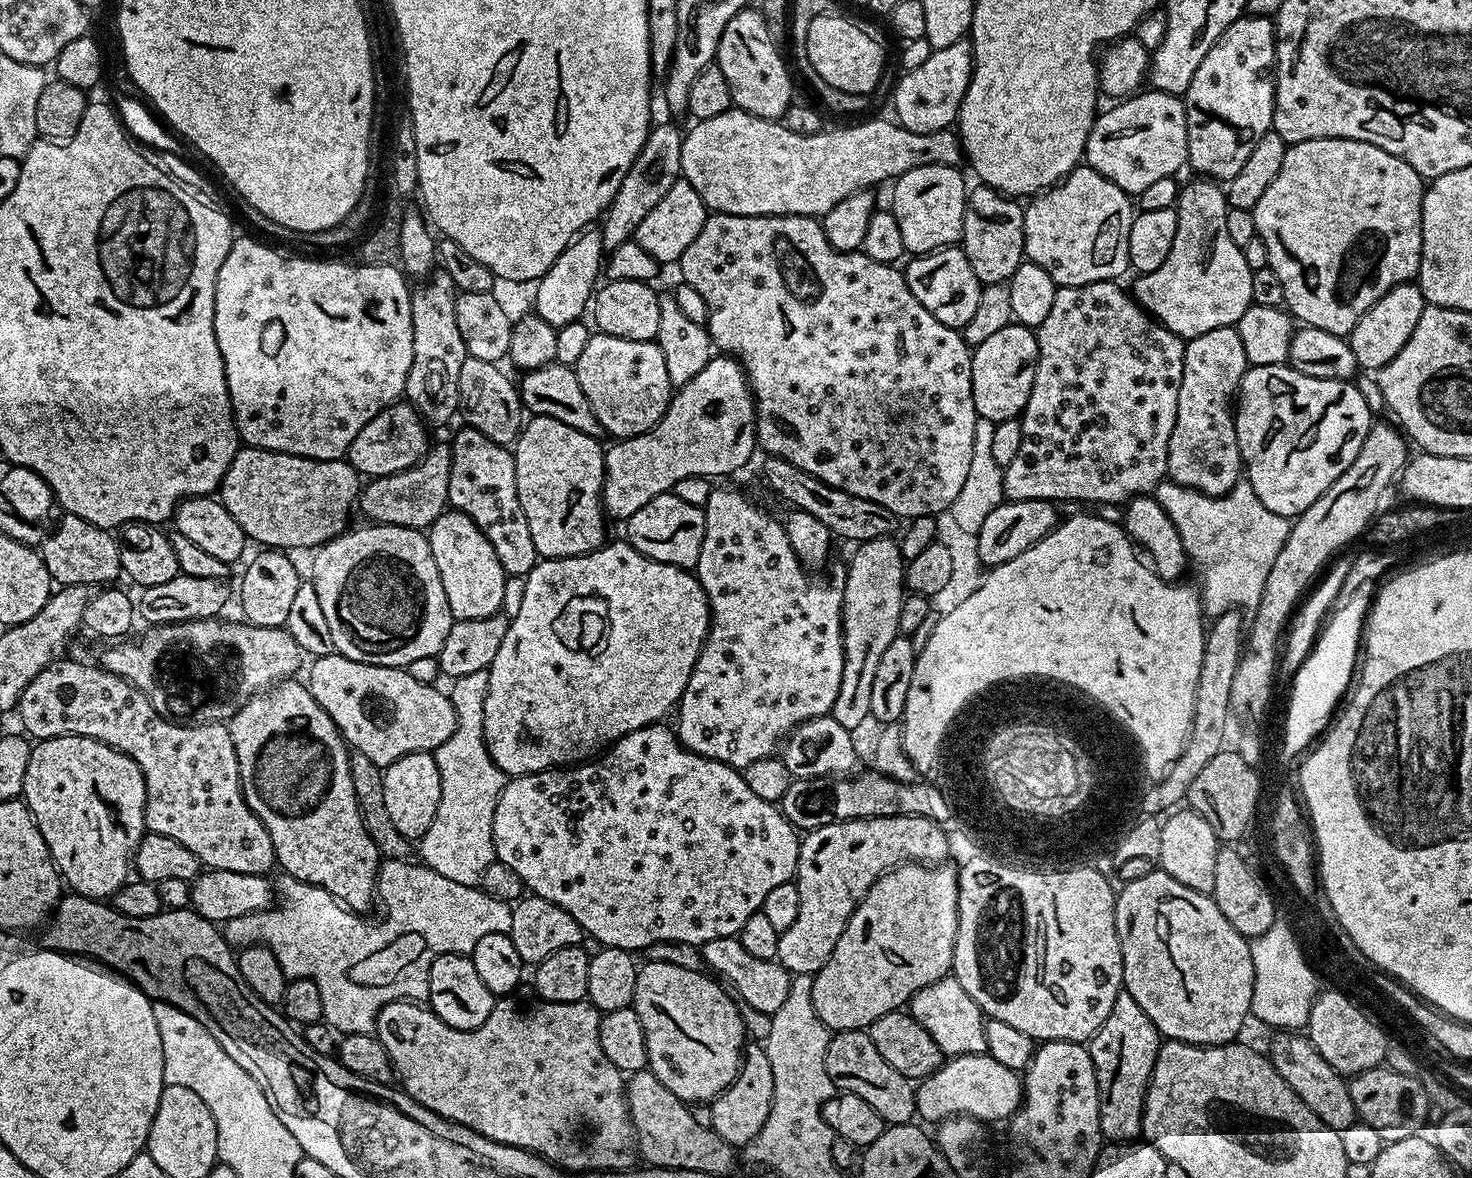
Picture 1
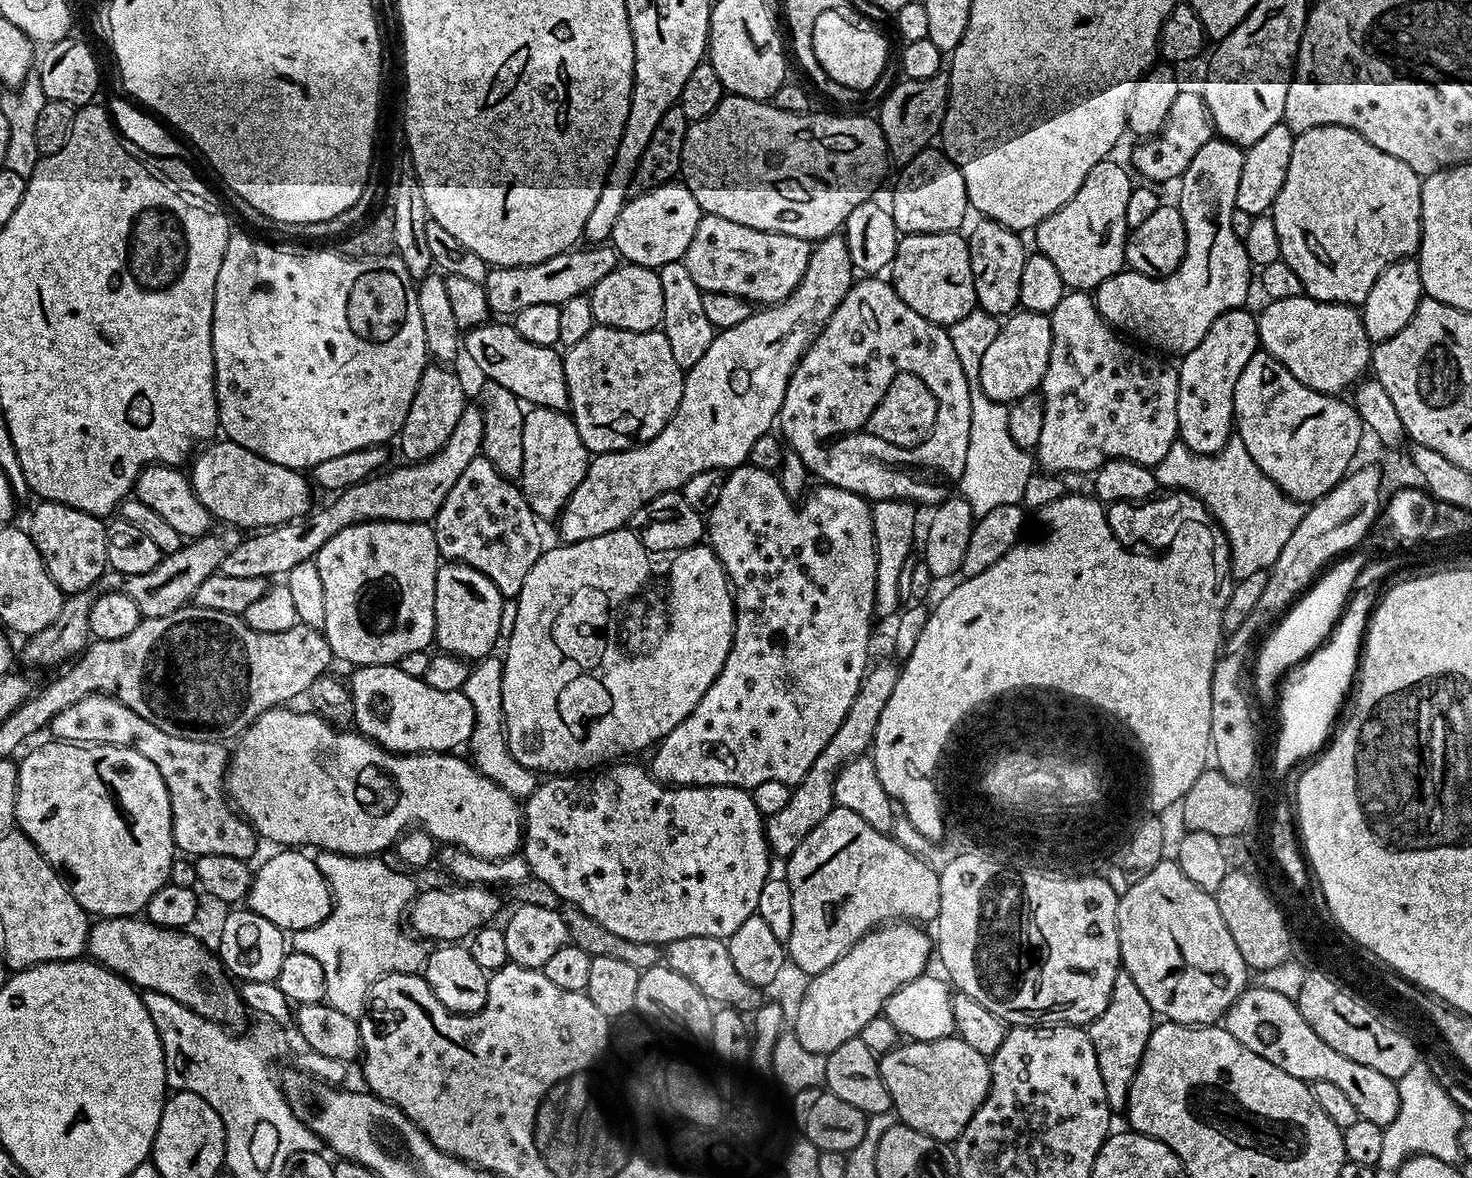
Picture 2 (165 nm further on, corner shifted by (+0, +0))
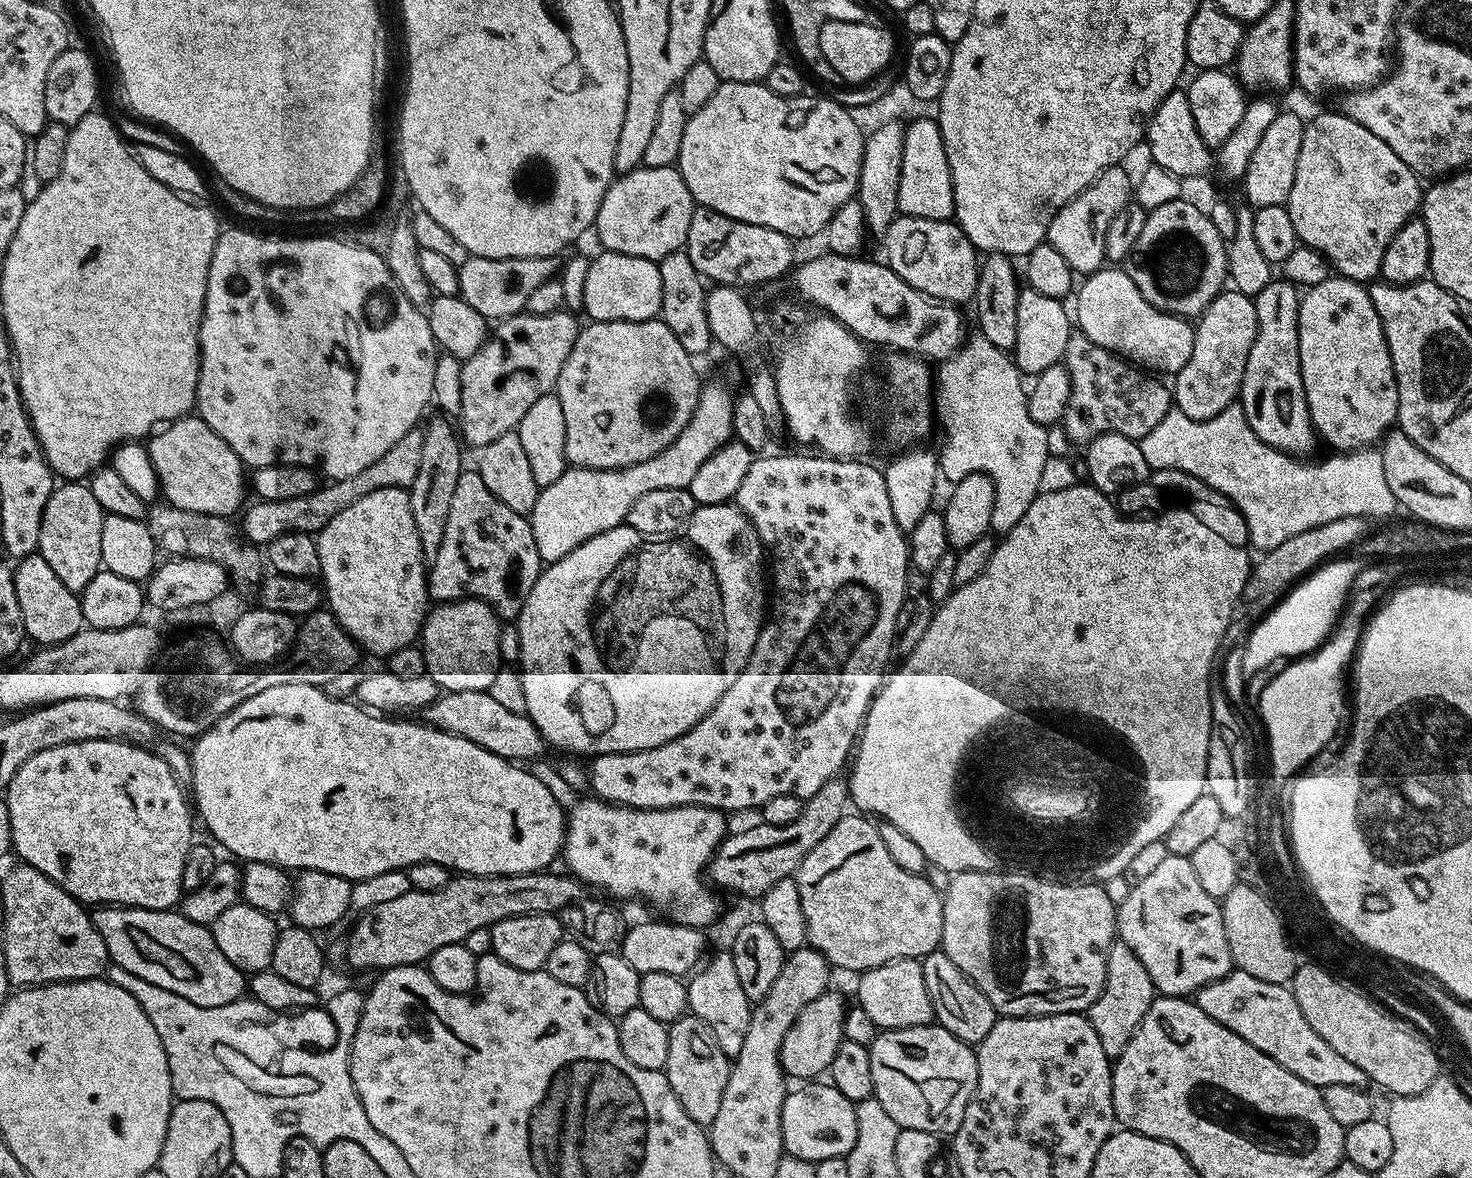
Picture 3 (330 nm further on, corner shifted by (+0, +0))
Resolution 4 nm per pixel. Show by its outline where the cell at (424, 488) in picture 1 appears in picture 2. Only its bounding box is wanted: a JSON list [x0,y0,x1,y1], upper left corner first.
[220,406,484,578]

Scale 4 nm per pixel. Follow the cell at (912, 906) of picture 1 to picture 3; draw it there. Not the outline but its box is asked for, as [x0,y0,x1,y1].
[780,990,845,1082]

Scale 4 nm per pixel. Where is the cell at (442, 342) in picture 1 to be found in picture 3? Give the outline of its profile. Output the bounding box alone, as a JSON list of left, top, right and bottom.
[408,414,462,558]

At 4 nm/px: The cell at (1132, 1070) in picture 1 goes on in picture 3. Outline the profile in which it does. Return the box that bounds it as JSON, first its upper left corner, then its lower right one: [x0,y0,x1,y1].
[1086,942,1154,1058]

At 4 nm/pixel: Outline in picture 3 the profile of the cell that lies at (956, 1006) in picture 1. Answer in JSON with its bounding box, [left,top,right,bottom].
[855,960,933,1029]

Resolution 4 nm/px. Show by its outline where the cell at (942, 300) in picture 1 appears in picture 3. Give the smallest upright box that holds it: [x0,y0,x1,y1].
[882,214,980,306]

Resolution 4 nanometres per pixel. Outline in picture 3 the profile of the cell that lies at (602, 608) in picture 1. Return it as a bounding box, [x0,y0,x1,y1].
[518,502,766,758]

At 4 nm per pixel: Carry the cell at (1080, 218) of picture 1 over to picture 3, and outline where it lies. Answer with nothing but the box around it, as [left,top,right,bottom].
[1046,166,1134,274]

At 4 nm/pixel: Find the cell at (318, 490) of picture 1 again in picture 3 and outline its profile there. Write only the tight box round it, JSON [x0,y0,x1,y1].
[146,414,246,518]

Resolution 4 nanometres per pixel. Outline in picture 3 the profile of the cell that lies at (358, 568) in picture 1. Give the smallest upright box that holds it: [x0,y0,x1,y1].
[315,488,430,658]

